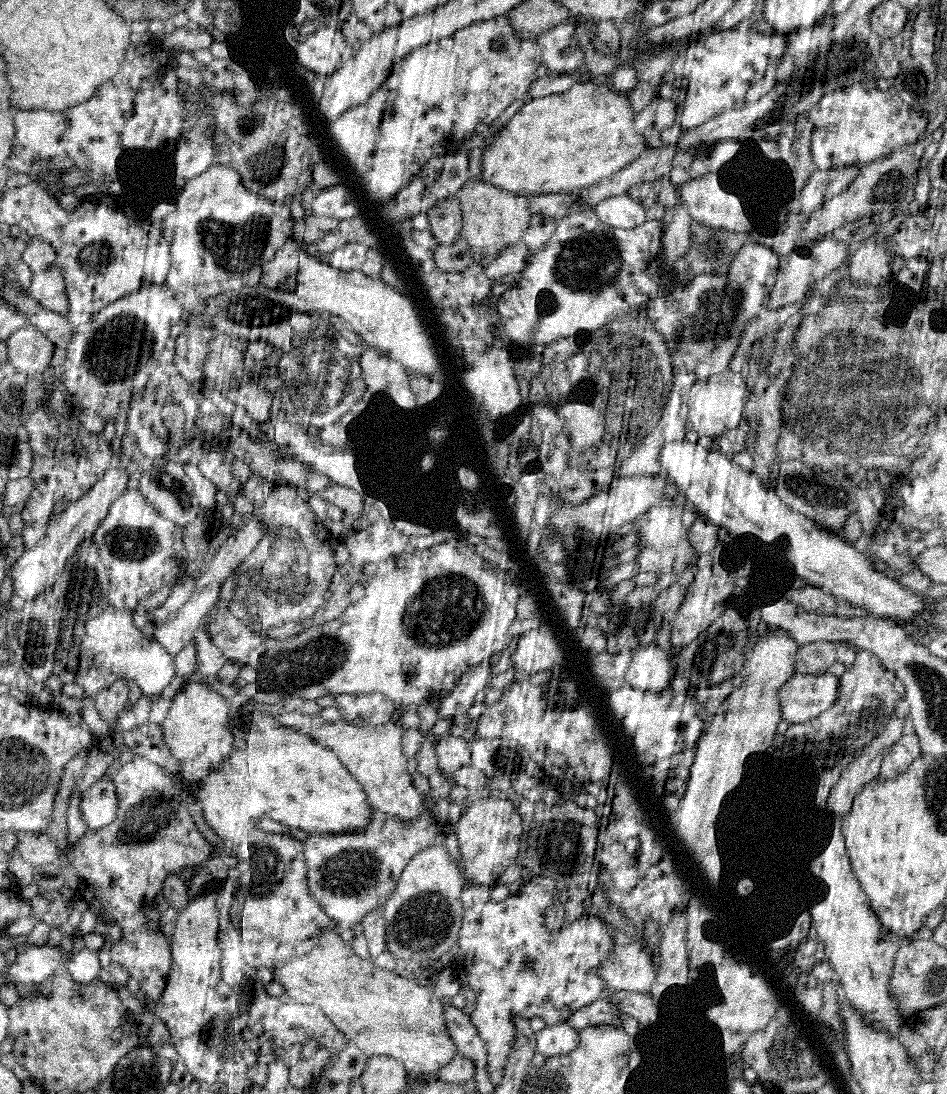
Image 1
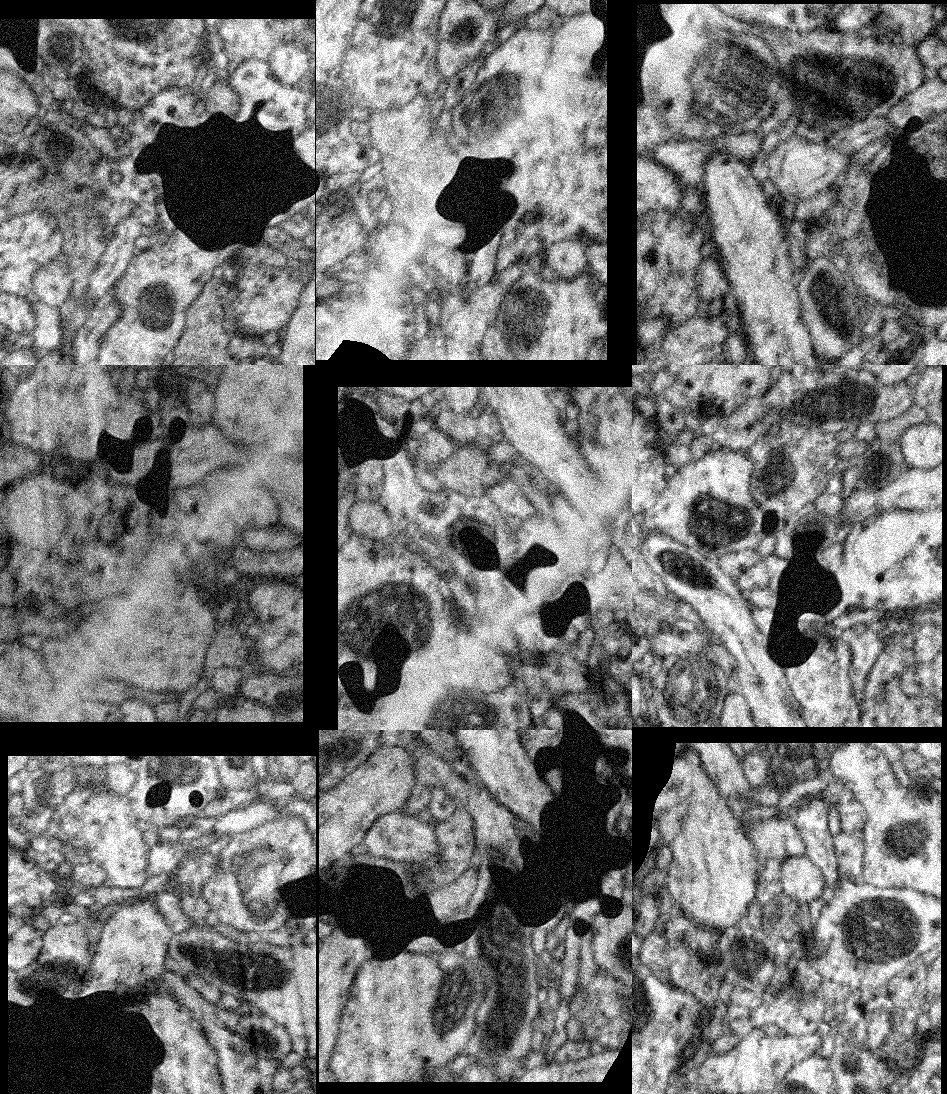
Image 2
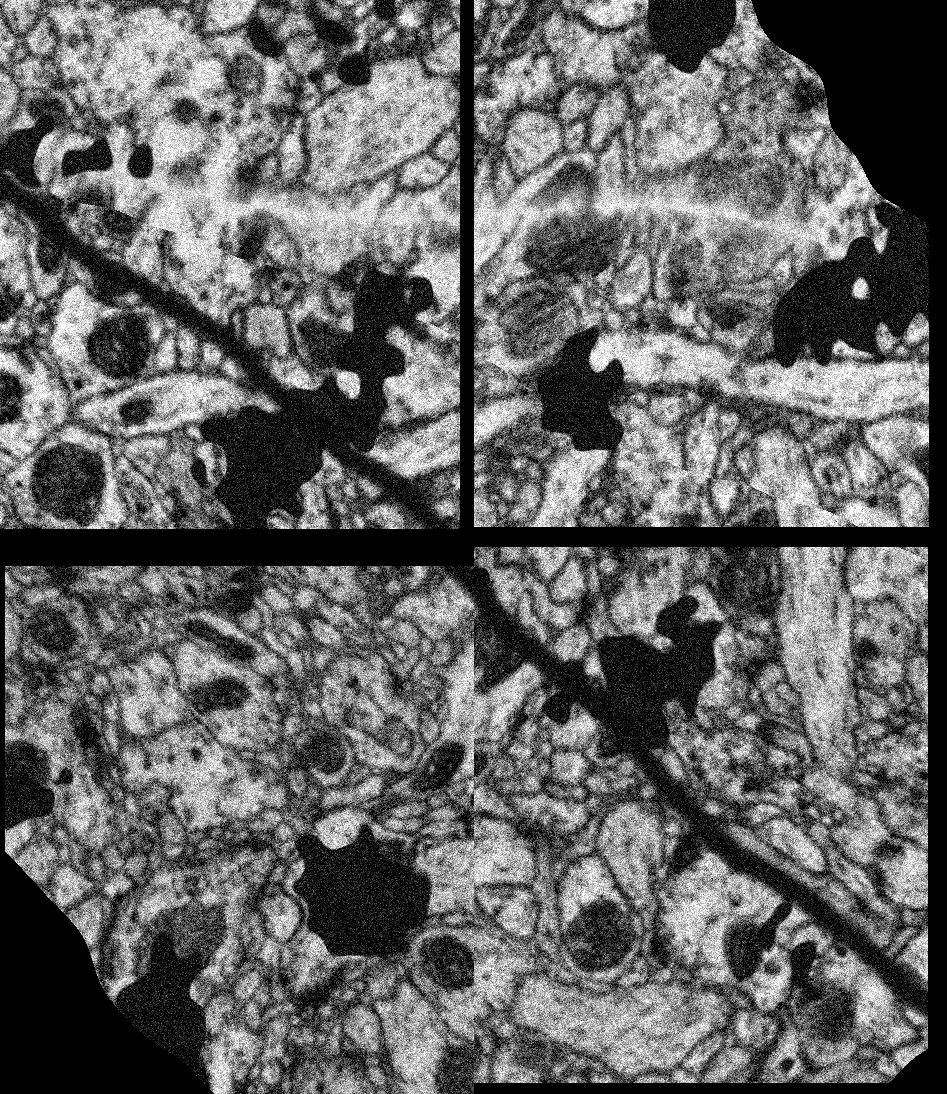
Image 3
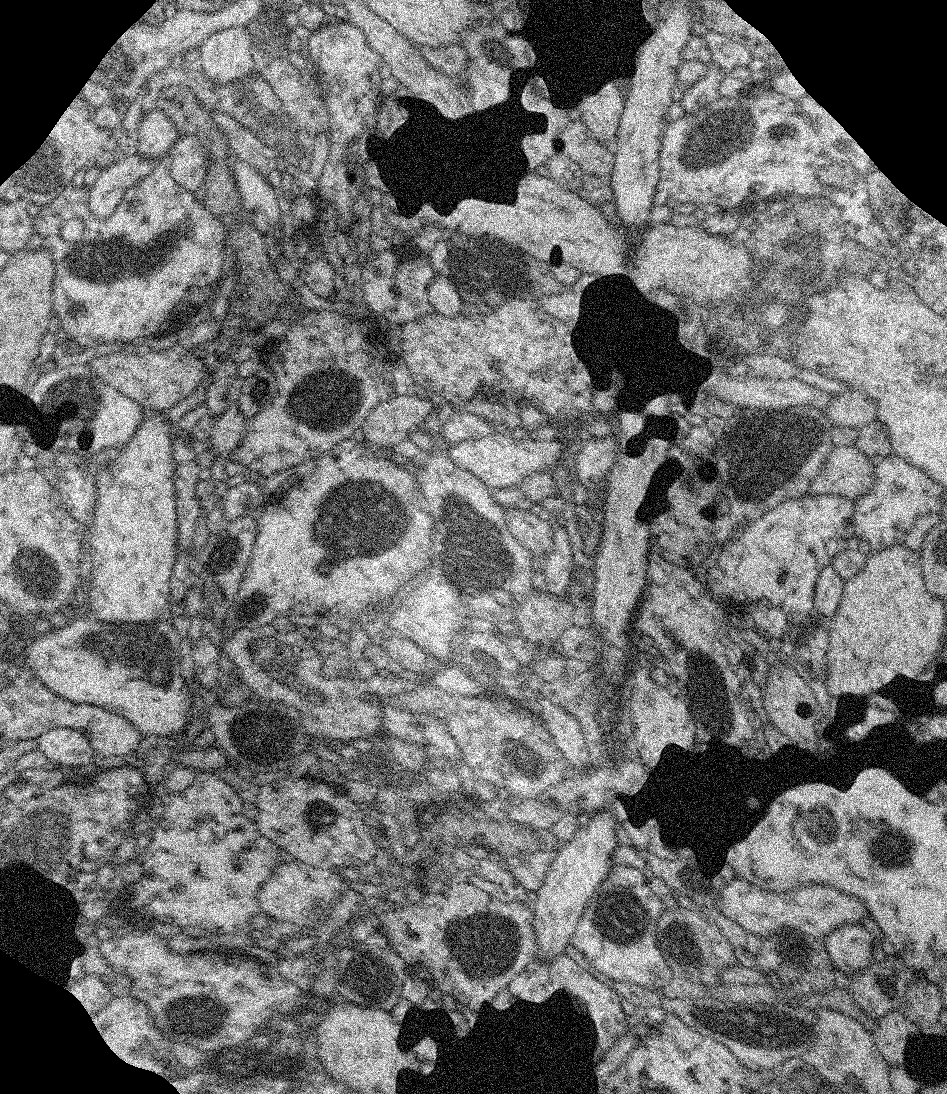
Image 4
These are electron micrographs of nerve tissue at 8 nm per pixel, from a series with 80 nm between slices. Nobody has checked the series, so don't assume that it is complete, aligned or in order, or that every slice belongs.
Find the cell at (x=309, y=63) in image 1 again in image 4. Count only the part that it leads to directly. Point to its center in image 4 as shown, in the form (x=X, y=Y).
(x=848, y=948)

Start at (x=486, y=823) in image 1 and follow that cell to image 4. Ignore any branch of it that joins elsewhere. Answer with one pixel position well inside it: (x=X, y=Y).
(x=166, y=378)

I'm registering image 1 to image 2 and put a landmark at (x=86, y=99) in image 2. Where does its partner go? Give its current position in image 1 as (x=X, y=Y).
(x=562, y=791)

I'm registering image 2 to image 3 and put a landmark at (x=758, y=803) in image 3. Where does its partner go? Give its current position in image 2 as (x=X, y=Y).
(x=147, y=193)

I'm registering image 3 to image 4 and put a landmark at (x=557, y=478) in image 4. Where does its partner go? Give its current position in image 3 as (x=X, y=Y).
(x=547, y=474)

